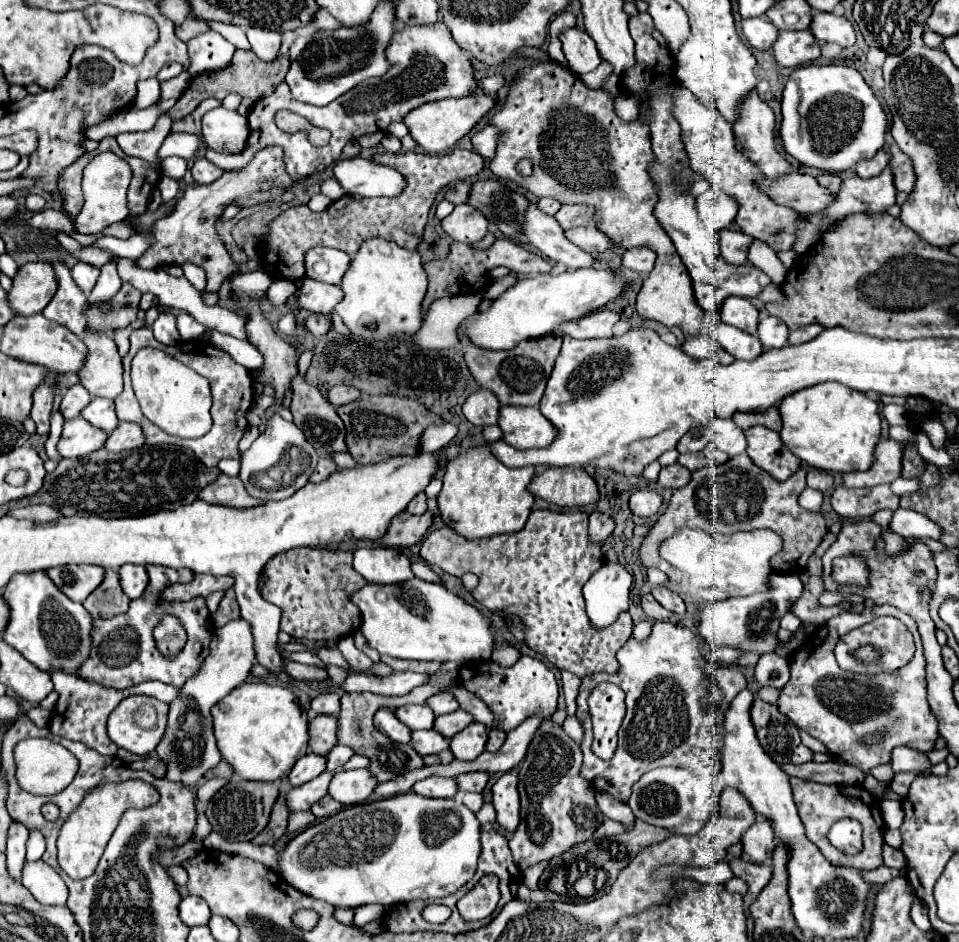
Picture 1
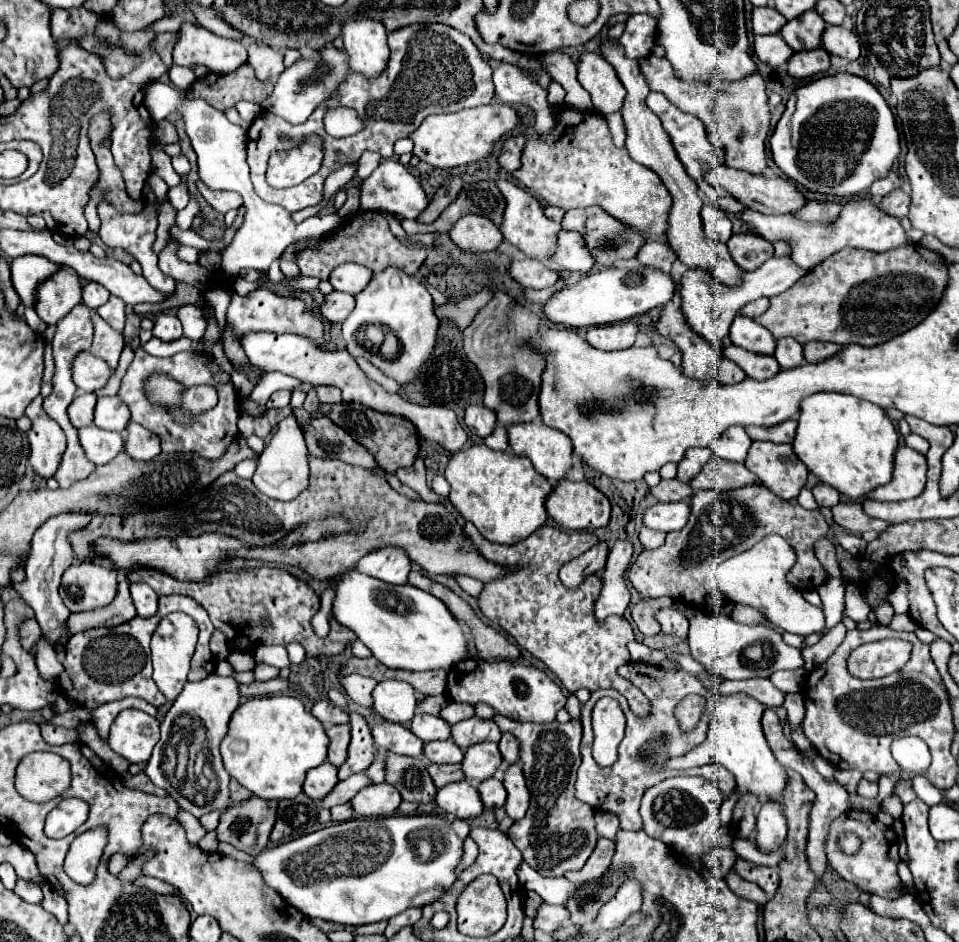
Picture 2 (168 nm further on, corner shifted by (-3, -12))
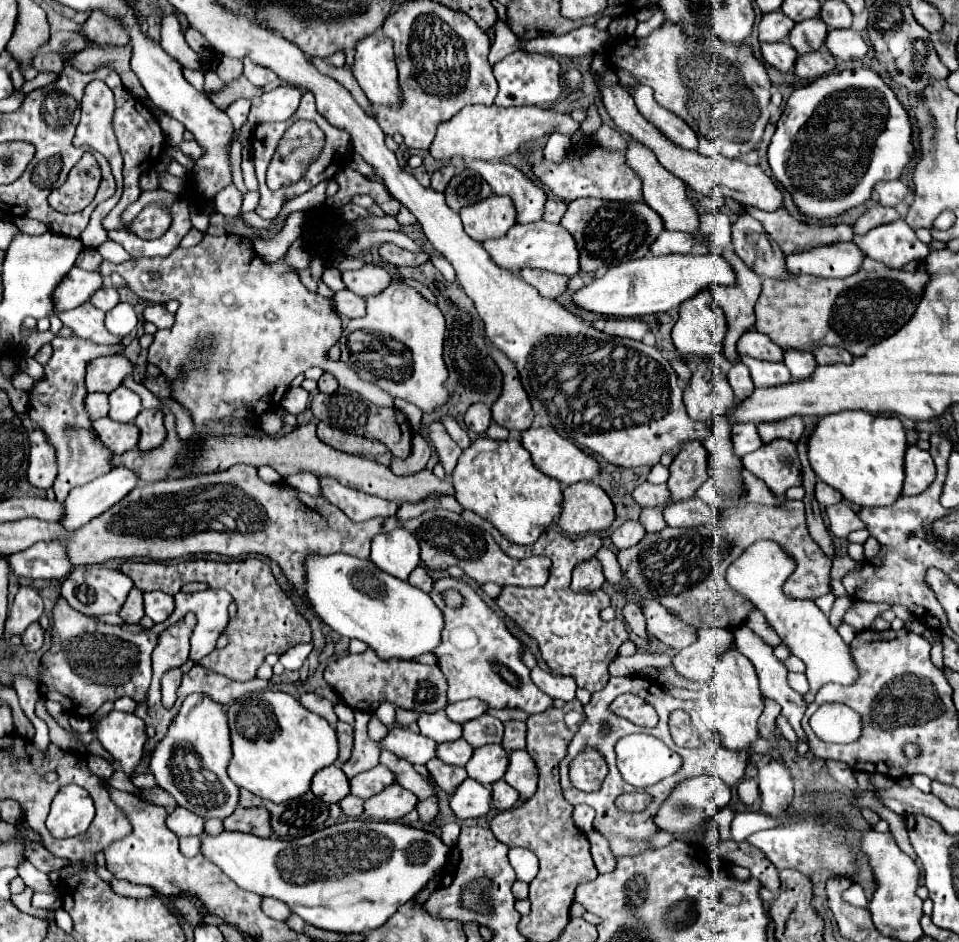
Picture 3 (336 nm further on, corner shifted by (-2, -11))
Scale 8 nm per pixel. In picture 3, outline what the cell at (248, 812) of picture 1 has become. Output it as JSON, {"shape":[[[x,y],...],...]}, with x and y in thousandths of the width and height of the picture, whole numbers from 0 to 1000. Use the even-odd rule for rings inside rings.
{"shape":[[[246,857],[246,861],[234,869],[234,880],[263,884],[269,889],[282,889],[284,884],[282,863],[275,857],[267,857],[267,859]]]}

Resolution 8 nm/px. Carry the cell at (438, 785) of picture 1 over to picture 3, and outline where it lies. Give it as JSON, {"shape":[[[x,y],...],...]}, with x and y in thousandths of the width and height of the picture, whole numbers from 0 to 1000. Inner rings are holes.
{"shape":[[[486,827],[471,844],[469,857],[480,869],[505,867],[511,861],[513,842],[494,827]]]}

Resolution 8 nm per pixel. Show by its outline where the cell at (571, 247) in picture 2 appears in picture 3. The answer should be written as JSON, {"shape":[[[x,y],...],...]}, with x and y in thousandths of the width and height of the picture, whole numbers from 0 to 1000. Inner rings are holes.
{"shape":[[[559,235],[559,237],[548,237],[548,239],[538,237],[526,252],[509,254],[503,258],[503,262],[509,266],[511,275],[519,283],[523,283],[536,292],[540,292],[548,283],[576,288],[576,290],[584,290],[584,292],[592,292],[592,294],[599,294],[605,288],[603,264],[601,264],[599,252],[586,239],[576,239],[569,235]]]}

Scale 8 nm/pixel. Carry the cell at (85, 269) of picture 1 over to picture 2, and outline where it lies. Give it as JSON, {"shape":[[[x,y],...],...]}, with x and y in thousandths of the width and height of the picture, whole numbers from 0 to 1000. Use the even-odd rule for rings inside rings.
{"shape":[[[93,299],[87,304],[87,323],[93,325],[95,329],[103,327],[105,323],[109,323],[114,318],[114,310],[112,306],[107,306],[105,301],[99,301],[99,299]]]}

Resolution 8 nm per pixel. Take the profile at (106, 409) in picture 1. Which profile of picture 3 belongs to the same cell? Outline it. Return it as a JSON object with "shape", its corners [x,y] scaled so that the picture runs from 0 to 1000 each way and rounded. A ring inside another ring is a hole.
{"shape":[[[127,409],[115,417],[115,443],[119,447],[127,447],[127,449],[140,447],[146,436],[148,436],[146,421],[133,411]]]}

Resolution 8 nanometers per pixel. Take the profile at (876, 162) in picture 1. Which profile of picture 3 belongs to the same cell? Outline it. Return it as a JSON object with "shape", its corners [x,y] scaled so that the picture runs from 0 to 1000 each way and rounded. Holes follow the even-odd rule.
{"shape":[[[920,192],[911,199],[916,215],[922,220],[934,220],[947,209],[947,199],[941,192]]]}

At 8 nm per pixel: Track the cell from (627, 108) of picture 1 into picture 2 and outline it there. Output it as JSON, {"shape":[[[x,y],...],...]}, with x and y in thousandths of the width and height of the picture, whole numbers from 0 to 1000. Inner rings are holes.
{"shape":[[[648,119],[635,121],[635,123],[633,123],[633,130],[635,130],[635,138],[637,138],[637,144],[639,144],[641,155],[650,155],[654,142],[652,142],[652,127],[650,127]]]}

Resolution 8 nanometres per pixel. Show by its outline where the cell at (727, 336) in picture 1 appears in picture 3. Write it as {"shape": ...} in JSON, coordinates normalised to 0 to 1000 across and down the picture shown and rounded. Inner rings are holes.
{"shape":[[[774,379],[774,385],[782,390],[786,409],[792,413],[811,411],[826,404],[826,398],[818,385],[795,385],[790,381],[778,381],[778,379]]]}

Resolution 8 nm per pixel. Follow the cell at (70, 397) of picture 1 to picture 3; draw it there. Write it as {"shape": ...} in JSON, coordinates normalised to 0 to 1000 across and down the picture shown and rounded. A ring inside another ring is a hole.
{"shape":[[[92,417],[92,421],[90,421],[90,432],[92,432],[96,445],[111,443],[113,436],[115,436],[113,417]]]}

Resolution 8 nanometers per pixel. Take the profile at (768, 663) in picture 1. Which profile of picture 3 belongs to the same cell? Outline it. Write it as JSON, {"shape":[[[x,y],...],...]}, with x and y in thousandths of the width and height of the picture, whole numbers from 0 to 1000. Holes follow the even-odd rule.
{"shape":[[[822,714],[822,727],[834,738],[840,738],[845,734],[845,727],[843,727],[838,714]]]}

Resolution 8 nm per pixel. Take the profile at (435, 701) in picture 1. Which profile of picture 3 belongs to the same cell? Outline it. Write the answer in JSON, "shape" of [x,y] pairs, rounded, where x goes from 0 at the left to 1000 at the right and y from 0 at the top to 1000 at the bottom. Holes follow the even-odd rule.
{"shape":[[[486,742],[478,746],[469,746],[465,751],[465,759],[475,768],[486,768],[490,763],[496,763],[509,755],[509,748],[501,742]]]}

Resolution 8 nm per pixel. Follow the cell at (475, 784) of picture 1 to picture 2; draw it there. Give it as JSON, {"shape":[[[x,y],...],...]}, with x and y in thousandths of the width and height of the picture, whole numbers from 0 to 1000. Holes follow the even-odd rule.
{"shape":[[[508,826],[497,834],[497,841],[502,845],[502,851],[506,856],[506,860],[514,860],[514,858],[522,858],[527,854],[529,841],[522,832],[522,828],[518,826]]]}

